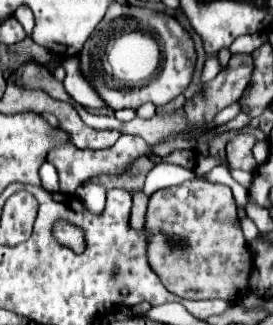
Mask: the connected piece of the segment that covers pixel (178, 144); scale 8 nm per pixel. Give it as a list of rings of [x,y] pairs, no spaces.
[[[120,136],[118,142],[112,148],[106,150],[80,150],[74,144],[64,144],[56,146],[48,152],[48,162],[58,170],[60,176],[60,192],[64,194],[74,194],[78,186],[88,182],[94,176],[100,174],[124,174],[132,162],[144,154],[158,154],[158,156],[168,156],[168,152],[178,150],[178,148],[196,148],[196,140],[172,140],[172,142],[162,142],[158,146],[146,144],[140,136]]]

